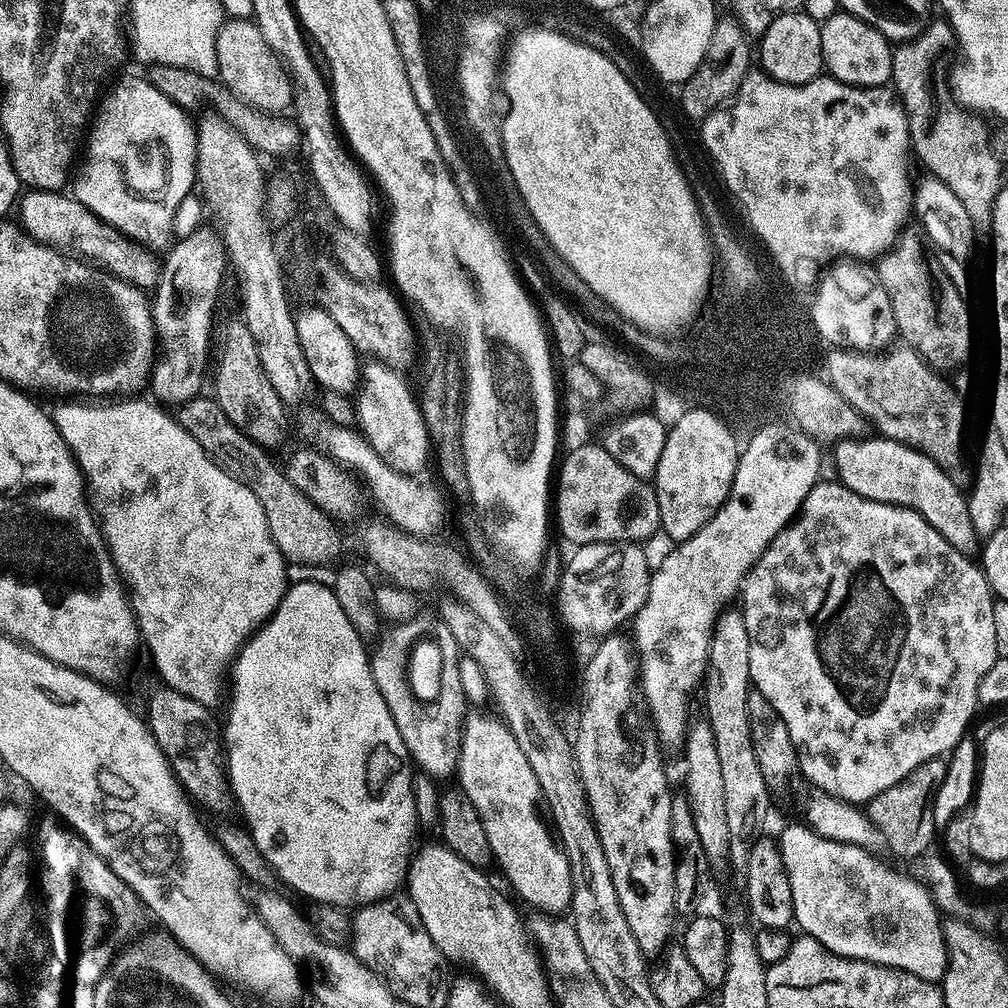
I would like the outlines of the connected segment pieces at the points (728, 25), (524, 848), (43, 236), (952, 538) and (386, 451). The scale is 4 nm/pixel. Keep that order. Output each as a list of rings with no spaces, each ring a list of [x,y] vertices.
[[[721,15],[714,26],[705,57],[694,70],[693,76],[679,89],[679,92],[681,91],[679,111],[685,117],[688,115],[690,119],[696,120],[695,122],[704,121],[715,108],[727,105],[735,97],[736,91],[740,89],[741,82],[744,81],[753,64],[754,44],[748,31],[735,15]]]
[[[472,710],[464,717],[464,728],[460,732],[460,757],[456,763],[455,775],[460,776],[460,788],[463,799],[472,804],[472,810],[476,811],[478,818],[481,820],[482,829],[486,832],[486,838],[489,840],[489,850],[491,859],[504,871],[506,879],[512,883],[517,894],[521,896],[528,904],[533,904],[533,909],[539,910],[541,913],[547,914],[564,914],[572,907],[572,871],[570,870],[570,862],[568,856],[564,852],[564,847],[560,844],[557,833],[554,831],[554,825],[550,819],[549,813],[546,811],[544,795],[538,786],[538,778],[534,778],[534,770],[530,770],[530,762],[526,762],[526,754],[522,754],[522,746],[518,746],[518,738],[514,738],[514,734],[508,729],[507,724],[500,719],[499,715],[492,714],[487,716],[484,710]]]
[[[25,191],[18,200],[21,220],[19,223],[23,231],[37,243],[45,244],[69,257],[79,258],[115,276],[117,280],[127,280],[129,284],[135,284],[141,290],[155,289],[158,275],[157,265],[155,263],[152,265],[135,243],[129,242],[108,225],[101,223],[86,206],[82,206],[71,195],[64,195],[63,191]]]
[[[880,434],[873,437],[873,440],[849,438],[835,442],[832,448],[835,479],[867,500],[914,510],[926,518],[926,522],[930,522],[930,526],[934,526],[934,530],[938,530],[938,534],[942,534],[950,546],[965,554],[975,553],[978,548],[978,531],[970,518],[968,496],[964,492],[960,493],[959,486],[952,481],[953,477],[926,453],[900,441],[887,440]]]
[[[375,358],[359,369],[358,387],[354,392],[355,423],[358,431],[378,452],[379,458],[405,473],[416,473],[428,464],[430,443],[427,428],[423,424],[417,397],[413,389],[396,373],[391,364]]]

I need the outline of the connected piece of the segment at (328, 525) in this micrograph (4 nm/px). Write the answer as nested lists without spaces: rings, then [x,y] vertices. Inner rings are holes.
[[[204,399],[188,400],[179,405],[174,412],[176,421],[220,467],[225,468],[238,482],[254,490],[258,502],[262,502],[262,510],[266,510],[270,534],[289,565],[330,563],[340,552],[340,536],[332,526],[333,519],[290,482],[285,471],[273,464],[268,457],[271,455],[251,440],[243,427],[232,424],[230,418],[226,418],[215,399]]]

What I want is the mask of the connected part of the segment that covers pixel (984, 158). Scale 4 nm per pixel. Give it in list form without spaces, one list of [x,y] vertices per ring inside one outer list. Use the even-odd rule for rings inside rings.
[[[929,19],[913,40],[905,40],[893,47],[890,84],[908,115],[908,139],[915,159],[917,156],[931,175],[954,190],[958,202],[962,202],[966,214],[970,214],[970,222],[977,233],[988,234],[992,231],[994,198],[1002,187],[1002,163],[991,150],[989,129],[984,129],[979,119],[969,118],[952,102],[944,108],[946,65],[951,48],[953,51],[954,37],[948,21]]]

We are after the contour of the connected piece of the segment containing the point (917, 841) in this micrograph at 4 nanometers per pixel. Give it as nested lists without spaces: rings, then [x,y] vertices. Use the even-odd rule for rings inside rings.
[[[941,758],[922,762],[902,782],[890,786],[890,790],[882,790],[872,800],[868,801],[866,811],[873,824],[884,835],[887,847],[893,848],[900,856],[915,858],[925,855],[932,844],[932,835],[938,832],[934,820],[935,796],[946,778],[949,761]]]

